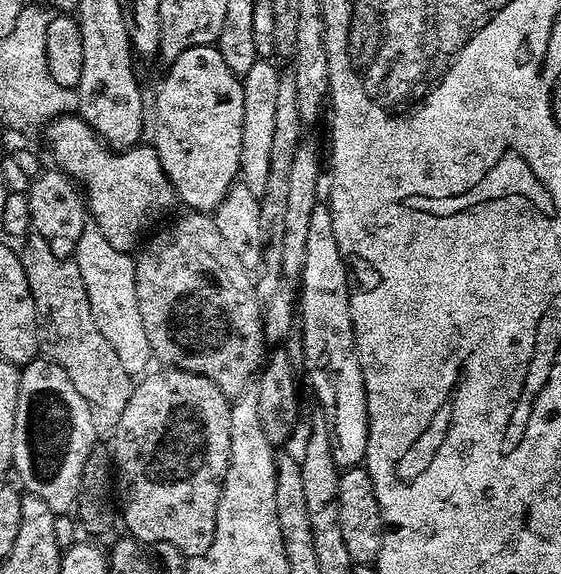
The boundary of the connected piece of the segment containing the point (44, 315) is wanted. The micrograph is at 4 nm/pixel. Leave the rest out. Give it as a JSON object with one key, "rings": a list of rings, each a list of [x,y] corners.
{"rings":[[[36,233],[24,236],[22,243],[25,244],[19,247],[19,254],[23,273],[27,273],[31,297],[35,297],[40,350],[59,364],[67,377],[71,377],[75,389],[79,389],[83,401],[87,401],[91,409],[98,436],[112,436],[119,425],[119,417],[123,417],[123,409],[127,409],[127,401],[135,386],[134,376],[123,369],[115,349],[111,349],[107,337],[103,337],[99,325],[95,325],[91,301],[87,301],[87,289],[77,260],[72,257],[60,259],[53,252],[56,251],[54,244]]]}

